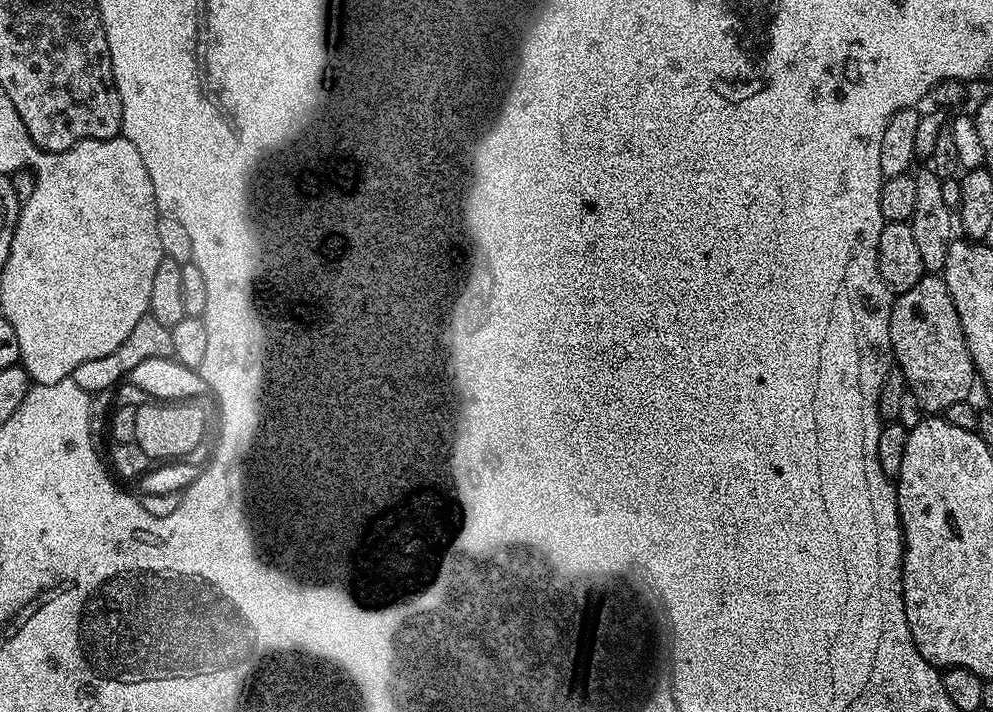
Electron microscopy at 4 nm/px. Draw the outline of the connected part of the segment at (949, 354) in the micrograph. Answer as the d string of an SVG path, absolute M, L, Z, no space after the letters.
M924 274L914 286L910 286L910 290L899 293L893 299L886 339L895 367L896 364L900 367L900 372L904 375L913 398L925 408L925 413L942 414L947 408L954 406L954 402L962 402L971 397L972 380L974 384L972 359L968 354L958 312L954 310L943 275Z

